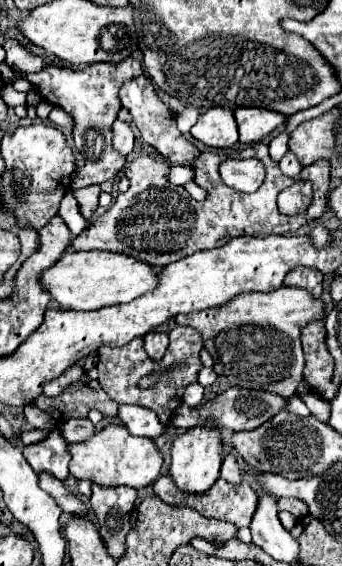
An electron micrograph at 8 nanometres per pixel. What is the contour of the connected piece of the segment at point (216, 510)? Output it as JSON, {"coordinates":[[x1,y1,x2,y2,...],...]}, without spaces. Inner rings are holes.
{"coordinates":[[219,478,207,492,191,494,185,504,193,506,203,516,247,526,257,508,257,492,247,482,233,486]]}

